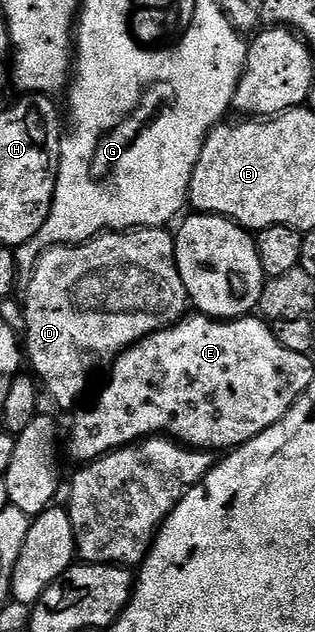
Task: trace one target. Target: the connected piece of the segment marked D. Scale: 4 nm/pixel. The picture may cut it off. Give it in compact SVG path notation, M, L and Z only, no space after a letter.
M160 226L106 232L78 246L53 246L37 258L37 267L27 286L23 350L28 365L29 362L33 365L32 373L39 379L44 393L69 411L78 405L76 402L84 396L89 381L100 370L108 371L129 346L181 321L191 306L175 260L174 235Z

